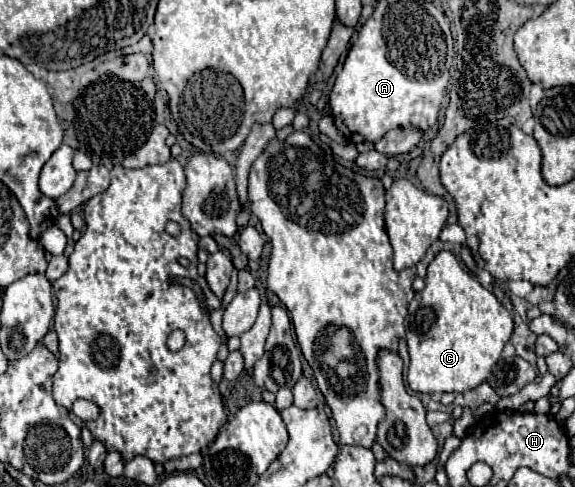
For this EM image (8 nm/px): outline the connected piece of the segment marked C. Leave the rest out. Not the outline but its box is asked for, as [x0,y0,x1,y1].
[409,251,513,393]

